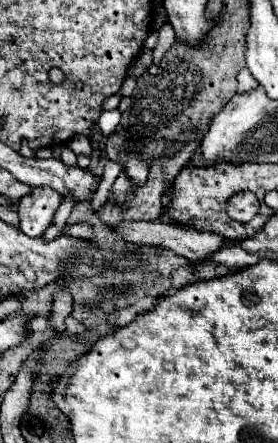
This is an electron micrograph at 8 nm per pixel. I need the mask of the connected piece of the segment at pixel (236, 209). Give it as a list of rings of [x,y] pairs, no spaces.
[[[252,191],[236,193],[226,203],[228,215],[232,219],[236,219],[236,221],[250,221],[258,213],[258,207],[260,207],[260,201],[258,201],[258,197]]]

